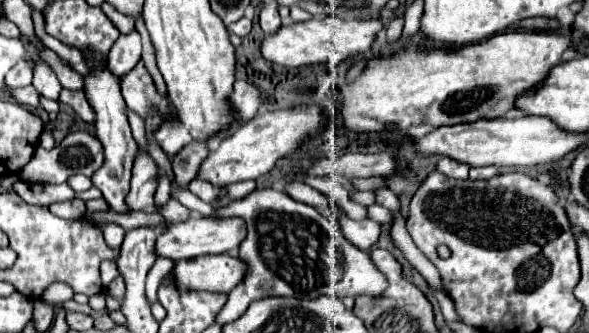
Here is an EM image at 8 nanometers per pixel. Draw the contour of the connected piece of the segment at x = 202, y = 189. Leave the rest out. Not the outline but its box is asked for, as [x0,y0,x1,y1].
[188,180,222,202]

